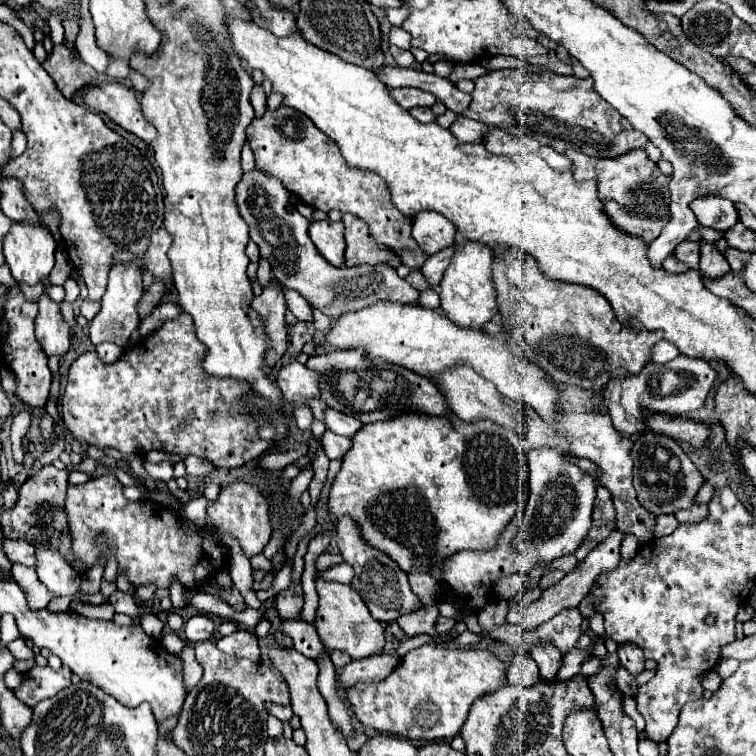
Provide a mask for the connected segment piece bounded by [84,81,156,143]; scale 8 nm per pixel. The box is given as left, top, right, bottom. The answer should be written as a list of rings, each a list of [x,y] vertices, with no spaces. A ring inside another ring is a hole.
[[[116,81],[100,83],[84,91],[84,103],[90,111],[108,115],[114,123],[134,133],[142,141],[150,143],[156,139],[154,125],[144,117],[140,99],[134,89]]]

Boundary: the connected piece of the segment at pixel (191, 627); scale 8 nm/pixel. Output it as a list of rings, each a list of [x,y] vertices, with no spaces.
[[[190,617],[184,623],[184,635],[188,643],[200,643],[210,639],[214,633],[214,621],[210,617]]]

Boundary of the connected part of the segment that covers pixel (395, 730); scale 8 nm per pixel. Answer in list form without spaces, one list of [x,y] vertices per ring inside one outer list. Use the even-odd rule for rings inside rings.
[[[426,643],[400,661],[380,683],[358,683],[346,697],[364,727],[400,735],[412,741],[442,741],[456,737],[468,717],[474,699],[506,685],[508,669],[490,651],[450,649],[440,643]]]

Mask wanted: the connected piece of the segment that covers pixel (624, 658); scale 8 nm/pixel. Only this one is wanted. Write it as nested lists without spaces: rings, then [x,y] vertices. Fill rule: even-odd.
[[[624,643],[618,647],[618,657],[620,657],[620,663],[622,667],[630,673],[630,675],[640,675],[646,667],[644,667],[644,655],[642,655],[642,649],[640,647],[634,647],[634,643]]]

